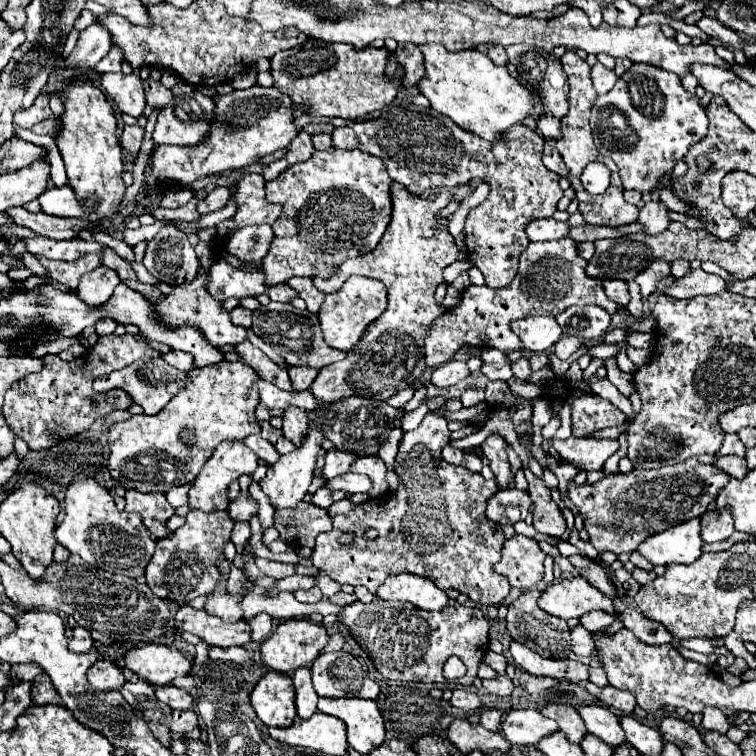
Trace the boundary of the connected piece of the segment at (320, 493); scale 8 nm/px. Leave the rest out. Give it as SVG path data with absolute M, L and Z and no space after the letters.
M319 488L315 494L313 494L313 502L315 502L315 506L321 506L321 508L329 508L331 506L331 502L337 502L337 500L343 500L343 498L347 498L349 494L347 492L331 492L331 490L327 490L327 488Z

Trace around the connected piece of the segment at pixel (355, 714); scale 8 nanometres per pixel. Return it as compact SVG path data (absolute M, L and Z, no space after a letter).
M319 698L319 712L331 714L345 722L349 746L369 754L385 740L385 724L375 700L361 698Z

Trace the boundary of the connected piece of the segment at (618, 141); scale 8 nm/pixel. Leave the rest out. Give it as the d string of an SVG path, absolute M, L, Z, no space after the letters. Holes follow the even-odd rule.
M633 64L629 72L625 72L617 80L613 90L595 100L591 112L597 148L603 156L609 156L619 166L625 190L655 190L659 180L673 172L675 162L683 158L687 150L697 144L707 132L707 116L699 104L697 94L687 92L681 86L681 78L677 78L677 74L669 74L665 70L657 70L655 66L645 64ZM607 108L621 110L627 118L627 128L625 132L621 132L621 138L603 138L599 114Z

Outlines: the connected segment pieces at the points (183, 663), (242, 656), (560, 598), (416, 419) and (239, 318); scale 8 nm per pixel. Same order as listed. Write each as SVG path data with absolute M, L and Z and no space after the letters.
M143 644L125 654L125 668L149 684L165 686L179 676L187 676L191 660L175 648L163 644Z
M211 646L211 648L209 648L209 658L211 658L211 660L243 662L243 664L249 664L249 666L257 666L257 664L251 660L249 652L247 652L243 646L233 646L233 648Z
M569 578L545 588L539 598L539 606L559 618L579 618L591 610L603 610L607 614L615 612L613 600L593 588L585 578Z
M421 404L419 408L415 408L415 410L407 412L407 414L401 418L401 430L403 430L403 432L409 432L409 430L417 428L417 426L421 424L421 420L425 418L425 414L427 414L427 412L429 412L427 404Z
M237 306L235 310L231 310L231 322L239 324L243 328L249 328L251 326L251 310L247 310L243 306Z

